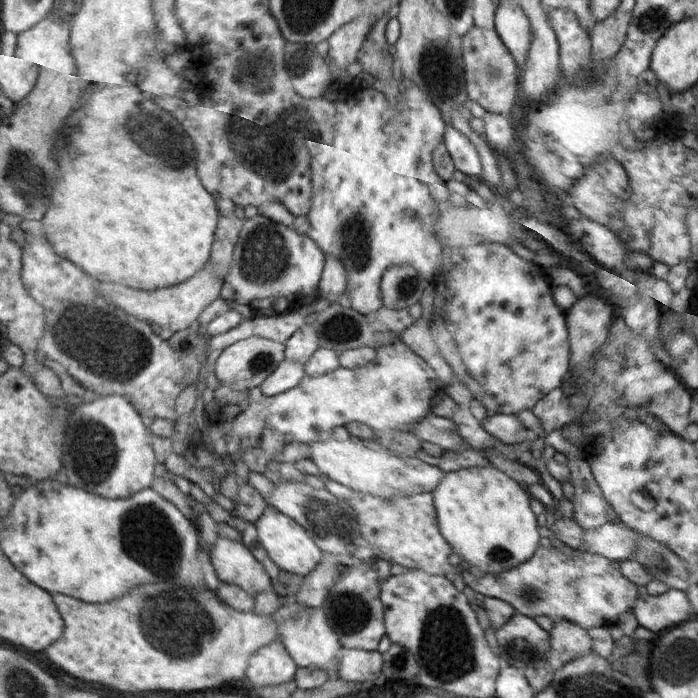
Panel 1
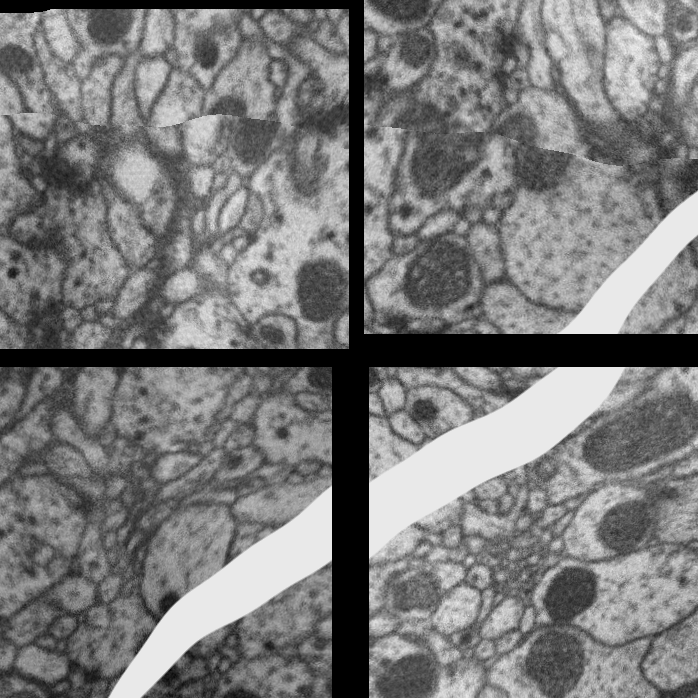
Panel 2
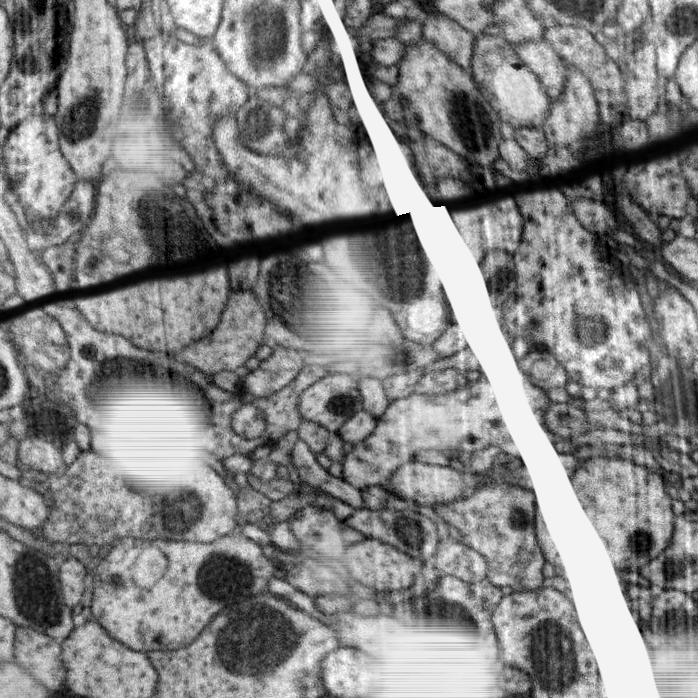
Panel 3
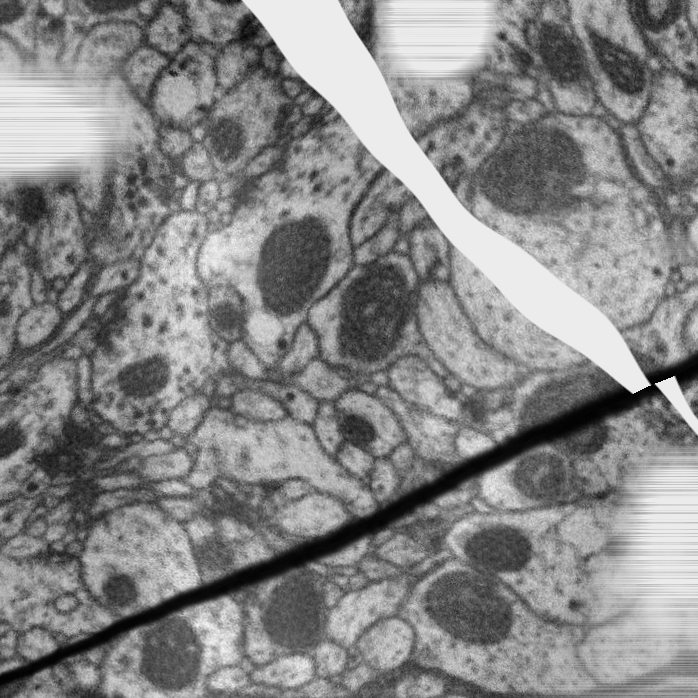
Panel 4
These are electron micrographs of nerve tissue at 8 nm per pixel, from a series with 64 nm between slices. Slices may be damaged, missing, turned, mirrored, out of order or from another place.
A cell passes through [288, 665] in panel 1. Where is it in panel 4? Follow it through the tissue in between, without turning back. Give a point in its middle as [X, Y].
[389, 645]

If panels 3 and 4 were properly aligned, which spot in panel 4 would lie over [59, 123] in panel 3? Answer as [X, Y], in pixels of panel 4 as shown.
[641, 77]

